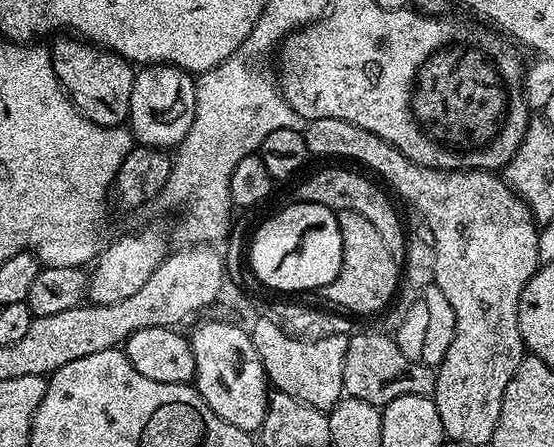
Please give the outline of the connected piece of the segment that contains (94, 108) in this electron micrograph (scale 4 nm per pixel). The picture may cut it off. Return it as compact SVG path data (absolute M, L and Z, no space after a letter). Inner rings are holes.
M74 36L67 39L67 42L52 54L58 83L70 95L76 109L85 118L92 120L92 124L123 125L130 116L135 67L119 54L111 54L101 46L95 46Z

